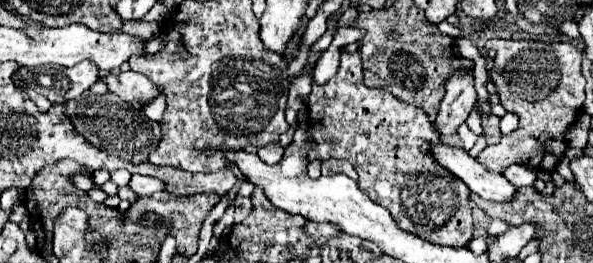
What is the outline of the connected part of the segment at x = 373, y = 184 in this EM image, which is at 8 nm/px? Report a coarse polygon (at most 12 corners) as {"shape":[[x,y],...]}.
{"shape":[[359,54],[309,94],[317,146],[401,228],[473,238],[469,188],[421,152],[425,112],[367,88]]}

